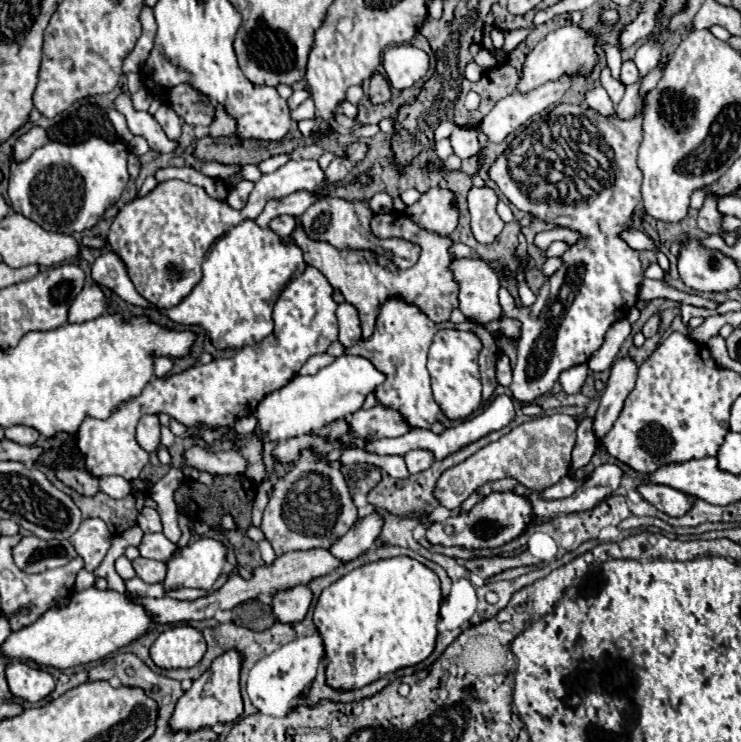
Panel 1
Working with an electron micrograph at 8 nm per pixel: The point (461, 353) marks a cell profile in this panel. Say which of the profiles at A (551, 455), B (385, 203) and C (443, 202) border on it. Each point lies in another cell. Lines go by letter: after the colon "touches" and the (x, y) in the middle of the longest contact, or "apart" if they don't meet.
A: apart
B: apart
C: apart

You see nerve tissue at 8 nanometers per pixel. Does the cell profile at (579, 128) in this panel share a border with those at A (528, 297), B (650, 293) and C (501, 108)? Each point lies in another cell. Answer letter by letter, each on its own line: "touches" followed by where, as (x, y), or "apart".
A: touches (529, 305)
B: touches (638, 287)
C: touches (543, 112)

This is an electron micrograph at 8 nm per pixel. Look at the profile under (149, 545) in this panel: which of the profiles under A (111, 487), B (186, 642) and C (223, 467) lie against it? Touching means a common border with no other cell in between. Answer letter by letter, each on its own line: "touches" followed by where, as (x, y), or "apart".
A: apart
B: apart
C: apart

